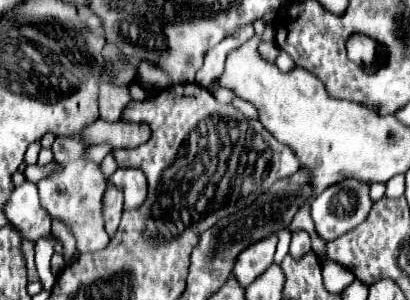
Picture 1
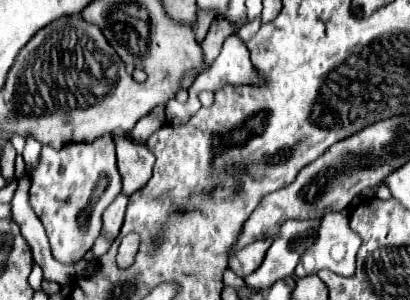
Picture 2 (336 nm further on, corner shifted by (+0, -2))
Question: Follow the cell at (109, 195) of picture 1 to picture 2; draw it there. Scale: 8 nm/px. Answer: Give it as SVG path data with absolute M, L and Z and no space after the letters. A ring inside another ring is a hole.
M118 195L116 201L106 209L100 237L96 239L96 243L94 243L94 247L92 247L92 253L94 253L96 257L104 255L104 253L110 249L112 241L118 237L120 227L122 227L122 221L124 221L126 205L128 205L128 197L126 197L126 195Z

